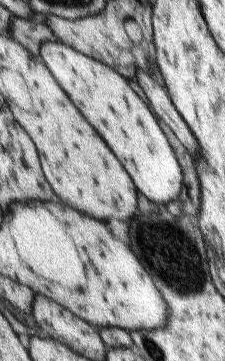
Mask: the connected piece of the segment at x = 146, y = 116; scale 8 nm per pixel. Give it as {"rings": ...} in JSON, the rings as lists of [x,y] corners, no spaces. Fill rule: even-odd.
{"rings":[[[58,40],[43,42],[40,56],[46,68],[52,73],[60,88],[79,108],[82,116],[106,141],[110,150],[122,163],[136,188],[160,207],[172,200],[183,197],[183,172],[176,160],[166,134],[162,132],[158,120],[146,106],[146,102],[130,88],[126,77],[116,74],[116,69],[96,62],[89,55],[74,50],[74,47]]]}

